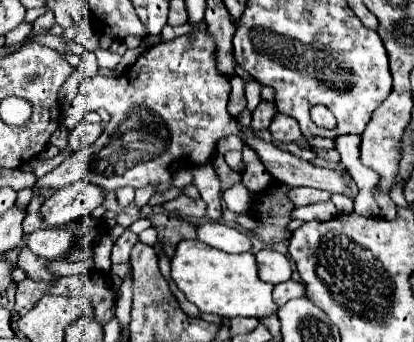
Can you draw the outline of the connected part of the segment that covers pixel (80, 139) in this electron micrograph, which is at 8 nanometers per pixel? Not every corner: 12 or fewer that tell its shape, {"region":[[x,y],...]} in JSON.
{"region":[[80,121],[68,135],[68,149],[90,147],[102,123]]}

